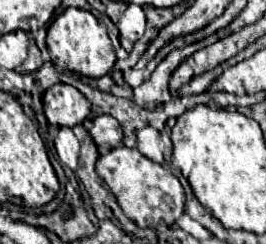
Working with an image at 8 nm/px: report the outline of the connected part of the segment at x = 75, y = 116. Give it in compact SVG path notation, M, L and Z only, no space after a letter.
M55 84L43 94L45 116L53 126L73 128L81 124L89 112L89 100L69 84Z

